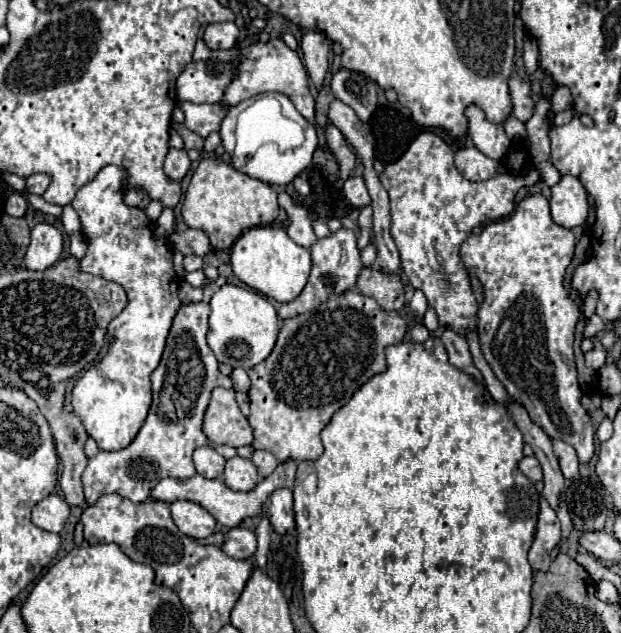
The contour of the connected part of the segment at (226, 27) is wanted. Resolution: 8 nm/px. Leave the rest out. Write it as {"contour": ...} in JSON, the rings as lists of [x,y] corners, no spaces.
{"contour":[[[210,23],[204,29],[204,43],[208,45],[208,49],[216,51],[216,49],[230,49],[236,39],[238,39],[238,27],[236,23]]]}

